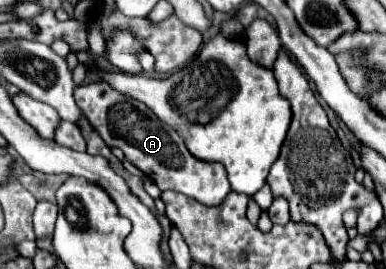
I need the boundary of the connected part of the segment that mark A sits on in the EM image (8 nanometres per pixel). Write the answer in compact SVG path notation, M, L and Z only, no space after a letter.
M105 82L77 86L75 102L107 146L119 146L125 152L125 158L145 176L149 176L161 190L177 190L205 206L219 206L219 202L223 202L231 192L223 166L193 158L187 152L181 136L171 126L159 122L159 118L155 118L155 114L143 102L119 94Z

